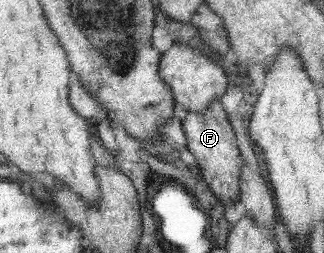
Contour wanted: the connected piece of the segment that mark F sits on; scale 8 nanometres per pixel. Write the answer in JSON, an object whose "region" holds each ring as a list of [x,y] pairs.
{"region":[[[216,99],[205,113],[186,113],[188,118],[184,128],[188,137],[188,149],[200,166],[199,177],[205,182],[209,191],[226,207],[242,197],[242,171],[244,159],[237,145],[234,125],[223,107],[222,101]]]}

